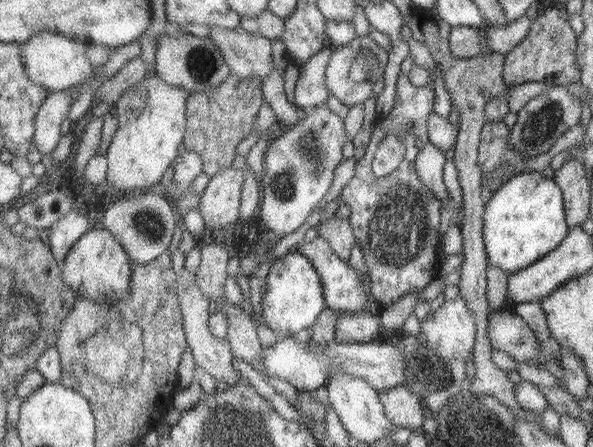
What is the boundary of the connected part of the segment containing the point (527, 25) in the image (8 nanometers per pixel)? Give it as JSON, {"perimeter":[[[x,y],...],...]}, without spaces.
{"perimeter":[[[524,16],[517,19],[517,21],[507,24],[507,26],[487,27],[489,51],[485,54],[489,55],[493,54],[493,52],[501,52],[507,55],[529,35],[533,21],[533,18]]]}

